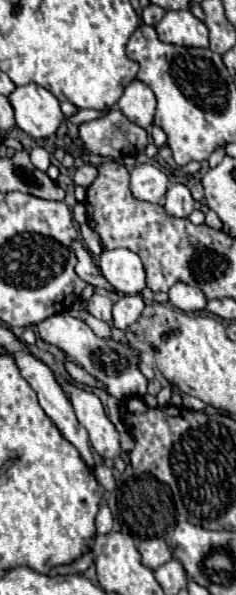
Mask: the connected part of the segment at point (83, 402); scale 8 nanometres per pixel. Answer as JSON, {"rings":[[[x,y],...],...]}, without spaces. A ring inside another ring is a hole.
{"rings":[[[55,374],[57,382],[61,384],[63,392],[67,394],[77,420],[87,428],[89,432],[89,442],[95,448],[95,452],[103,458],[115,458],[121,454],[119,448],[119,434],[111,420],[105,414],[105,408],[101,400],[93,394],[87,392],[79,386],[75,386],[71,380],[65,380],[63,376]]]}

